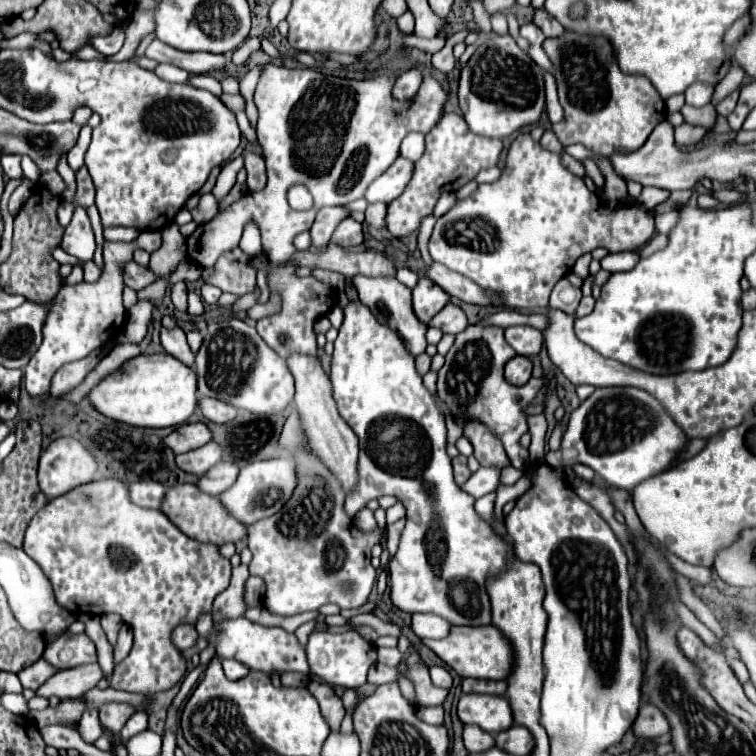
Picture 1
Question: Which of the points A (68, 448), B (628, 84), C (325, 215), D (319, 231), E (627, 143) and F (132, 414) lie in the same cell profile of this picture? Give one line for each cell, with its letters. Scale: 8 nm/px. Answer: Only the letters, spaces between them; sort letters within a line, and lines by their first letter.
A
B E
C D
F

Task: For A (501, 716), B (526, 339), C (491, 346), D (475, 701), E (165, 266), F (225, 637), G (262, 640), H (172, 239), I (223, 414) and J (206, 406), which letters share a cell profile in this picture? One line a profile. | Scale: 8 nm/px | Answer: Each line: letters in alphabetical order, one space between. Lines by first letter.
A D
B
C
E H
F G
I J

